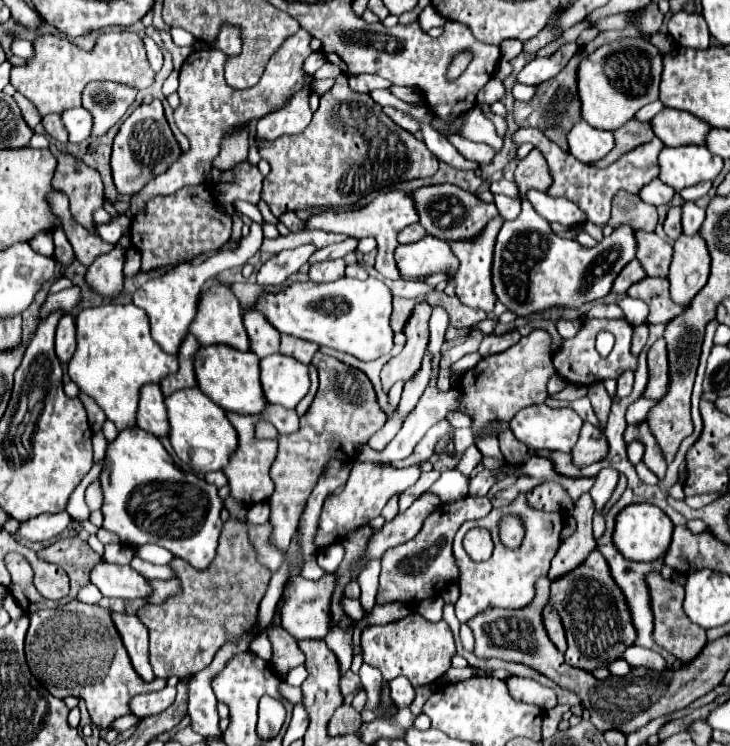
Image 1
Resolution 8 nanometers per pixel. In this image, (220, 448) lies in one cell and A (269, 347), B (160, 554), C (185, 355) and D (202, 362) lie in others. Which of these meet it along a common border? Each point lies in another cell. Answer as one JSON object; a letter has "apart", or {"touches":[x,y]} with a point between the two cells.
{"A":"apart","B":"apart","C":{"touches":[179,390]},"D":{"touches":[210,399]}}

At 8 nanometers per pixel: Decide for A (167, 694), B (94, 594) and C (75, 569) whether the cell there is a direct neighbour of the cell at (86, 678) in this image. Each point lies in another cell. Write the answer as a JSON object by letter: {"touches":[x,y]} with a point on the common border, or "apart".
{"A":{"touches":[142,693]},"B":{"touches":[85,602]},"C":{"touches":[69,601]}}

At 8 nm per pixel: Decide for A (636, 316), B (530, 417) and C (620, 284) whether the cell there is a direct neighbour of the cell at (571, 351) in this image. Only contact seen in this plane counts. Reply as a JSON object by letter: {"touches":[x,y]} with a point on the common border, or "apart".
{"A":{"touches":[629,322]},"B":"apart","C":"apart"}

